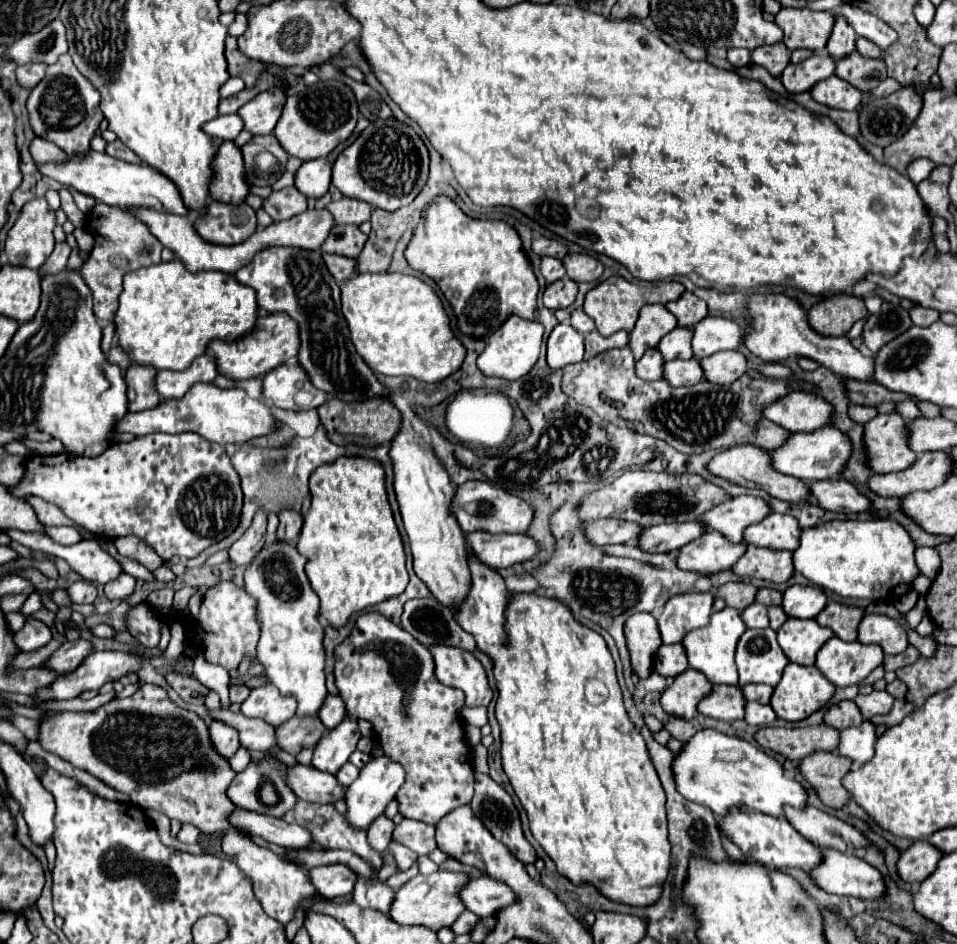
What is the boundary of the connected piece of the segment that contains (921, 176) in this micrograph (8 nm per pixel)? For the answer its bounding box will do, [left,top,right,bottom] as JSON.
[906,159,934,183]

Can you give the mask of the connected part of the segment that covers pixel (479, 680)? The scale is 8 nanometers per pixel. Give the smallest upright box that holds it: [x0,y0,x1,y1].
[430,645,492,707]

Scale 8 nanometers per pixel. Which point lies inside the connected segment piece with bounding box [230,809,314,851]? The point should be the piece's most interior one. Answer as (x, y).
(274, 830)

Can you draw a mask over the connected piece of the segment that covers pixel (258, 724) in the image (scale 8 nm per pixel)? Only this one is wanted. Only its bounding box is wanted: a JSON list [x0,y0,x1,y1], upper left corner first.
[210,711,276,751]

